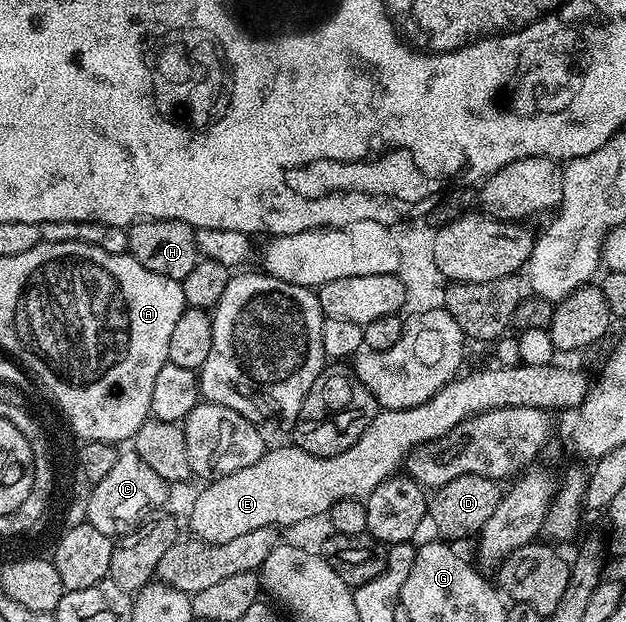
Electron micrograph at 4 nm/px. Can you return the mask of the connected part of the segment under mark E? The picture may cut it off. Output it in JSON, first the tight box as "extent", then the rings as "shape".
{"extent":[189,363,591,545],"shape":[[[522,363],[515,365],[506,365],[504,367],[492,367],[493,369],[483,369],[475,373],[466,372],[464,375],[458,376],[452,381],[448,381],[442,389],[438,391],[431,399],[427,399],[419,407],[411,407],[410,409],[381,409],[377,417],[367,427],[367,431],[363,431],[363,435],[359,435],[359,439],[355,443],[351,443],[351,447],[347,447],[347,451],[343,451],[334,457],[316,457],[307,451],[303,451],[297,444],[288,443],[289,445],[281,445],[278,449],[273,447],[266,448],[265,453],[259,459],[259,463],[251,463],[251,467],[243,467],[243,471],[235,471],[231,475],[227,475],[218,481],[208,482],[204,486],[205,490],[198,495],[193,501],[193,506],[189,509],[189,529],[194,538],[198,542],[206,545],[218,545],[219,543],[227,543],[231,539],[235,539],[235,535],[247,535],[247,531],[259,531],[261,527],[282,527],[281,525],[297,525],[300,521],[309,521],[312,517],[328,514],[329,508],[336,501],[355,501],[364,499],[371,495],[371,491],[375,491],[375,487],[379,487],[379,483],[383,483],[388,477],[394,476],[398,472],[397,469],[406,464],[407,458],[413,450],[418,449],[421,445],[428,445],[431,441],[438,441],[440,437],[445,437],[453,428],[461,422],[466,421],[469,417],[475,417],[478,413],[486,413],[492,409],[514,409],[515,407],[535,407],[536,409],[548,409],[556,411],[556,409],[576,410],[585,398],[589,396],[591,381],[588,381],[583,374],[577,369],[569,369],[570,367],[558,367],[556,364],[543,366],[529,366]]]}

